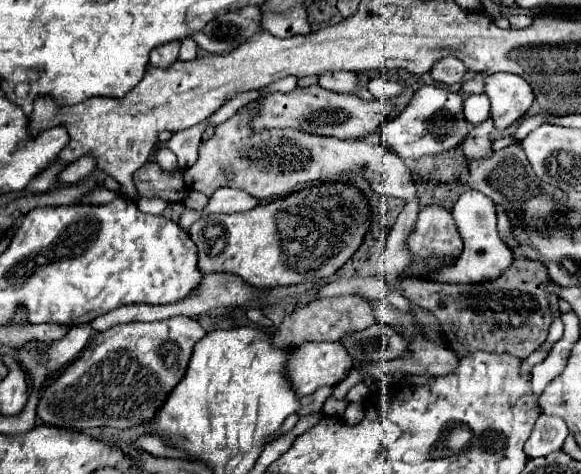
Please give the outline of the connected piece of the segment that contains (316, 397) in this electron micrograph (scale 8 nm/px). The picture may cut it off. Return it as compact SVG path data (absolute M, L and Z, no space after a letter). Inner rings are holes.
M318 389L316 393L312 393L308 397L300 397L300 411L298 411L298 415L308 415L308 413L322 411L322 405L330 397L330 393L332 393L332 389Z

